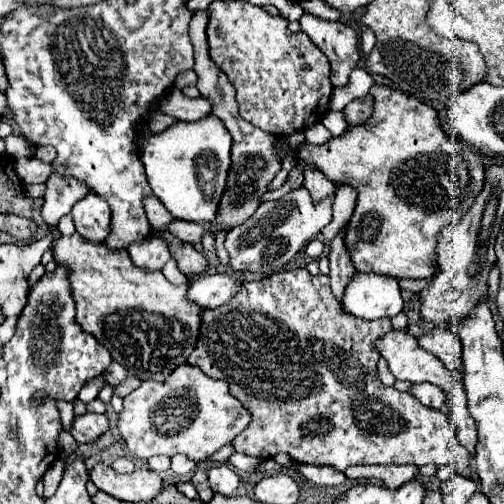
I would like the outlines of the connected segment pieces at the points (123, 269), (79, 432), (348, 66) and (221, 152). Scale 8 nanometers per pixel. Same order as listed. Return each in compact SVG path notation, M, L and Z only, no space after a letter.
M74 234L74 236L62 236L62 238L54 244L54 252L52 252L52 254L54 254L54 258L56 258L58 264L68 264L70 270L72 270L70 282L72 282L72 296L76 298L76 310L78 310L78 312L76 312L76 320L78 320L78 324L80 324L88 334L92 334L100 344L104 344L104 346L108 348L108 352L112 354L112 358L114 358L116 362L124 364L132 376L136 376L136 378L140 378L140 380L164 380L174 368L178 368L180 364L186 362L188 354L196 348L196 342L198 342L198 336L200 336L202 312L204 312L204 308L200 308L196 302L192 302L192 300L186 296L186 294L188 294L188 286L190 286L188 282L176 286L176 284L172 284L170 280L164 278L162 270L144 270L144 268L136 266L126 250L108 250L104 244L86 242L86 240L80 238L78 234Z
M86 412L82 416L76 416L72 422L72 436L76 442L92 442L96 440L100 434L104 434L108 430L108 418L104 414L92 414Z
M310 14L300 16L300 30L326 54L333 87L345 86L360 60L358 36L346 22L328 22Z
M208 114L196 122L174 122L160 134L152 134L140 148L140 160L146 168L148 184L154 196L170 210L178 220L188 222L212 222L216 214L216 202L226 186L230 168L232 136L224 122Z

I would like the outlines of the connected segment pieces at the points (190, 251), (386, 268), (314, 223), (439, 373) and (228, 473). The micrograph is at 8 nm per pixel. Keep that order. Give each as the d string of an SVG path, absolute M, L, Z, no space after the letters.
M168 230L154 232L154 234L164 236L164 238L168 240L168 244L170 244L170 252L172 252L172 256L176 258L178 268L180 268L182 274L190 276L190 274L198 274L198 272L206 270L206 266L208 266L208 256L200 254L198 250L194 250L192 244L186 244L186 242L174 238Z
M374 84L370 92L374 98L366 94L342 110L350 126L344 136L330 138L322 146L302 144L296 156L300 164L312 162L334 184L350 184L356 188L358 202L346 226L344 242L358 272L390 274L394 278L432 278L436 272L438 236L448 224L458 222L482 192L486 178L484 164L472 146L446 136L434 108L384 84Z
M306 188L292 190L280 200L268 200L260 204L260 208L252 214L252 218L248 218L248 222L236 226L236 230L230 230L226 236L224 246L230 254L230 268L234 272L254 270L270 274L276 268L284 266L300 252L300 248L310 242L310 238L318 236L332 222L332 204L334 196L326 196L314 202Z
M390 330L382 342L376 342L380 354L386 358L388 366L390 366L390 372L394 374L396 380L404 380L404 382L410 382L410 384L418 384L418 382L430 382L434 386L438 386L440 390L446 392L448 396L448 406L452 410L452 420L454 420L454 426L456 426L456 432L458 432L458 438L460 442L474 454L474 446L476 446L476 424L472 422L470 414L468 414L468 408L466 408L466 390L464 390L464 382L462 382L462 376L460 374L454 374L450 372L436 354L424 350L418 346L416 338L406 334L404 330Z
M220 464L220 466L210 468L210 488L214 492L220 492L224 496L232 496L236 492L238 484L240 484L240 478L228 464Z

